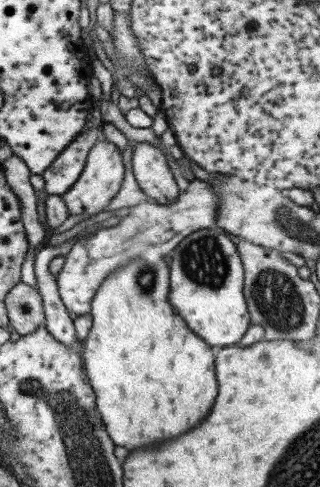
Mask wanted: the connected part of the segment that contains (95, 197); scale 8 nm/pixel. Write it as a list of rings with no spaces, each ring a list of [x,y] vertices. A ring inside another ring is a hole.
[[[106,139],[98,140],[88,151],[82,171],[76,181],[70,186],[68,191],[61,195],[68,215],[84,213],[87,215],[86,219],[88,219],[91,215],[106,209],[112,197],[116,195],[120,183],[122,183],[123,173],[122,156],[116,145]]]

